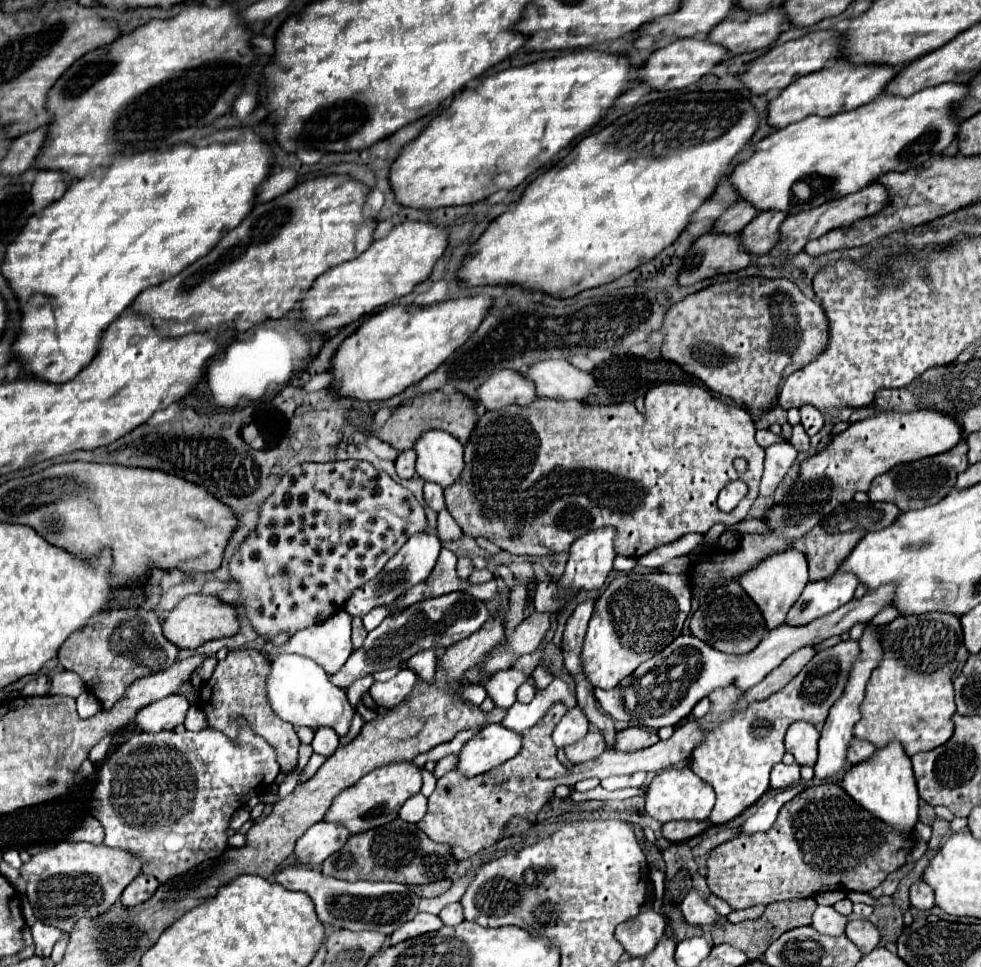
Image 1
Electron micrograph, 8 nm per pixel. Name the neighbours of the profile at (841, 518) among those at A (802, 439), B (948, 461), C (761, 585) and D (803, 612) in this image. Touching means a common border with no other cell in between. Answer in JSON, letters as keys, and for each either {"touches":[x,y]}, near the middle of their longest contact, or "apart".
{"A":"apart","B":{"touches":[887,502]},"C":{"touches":[804,560]},"D":{"touches":[823,578]}}

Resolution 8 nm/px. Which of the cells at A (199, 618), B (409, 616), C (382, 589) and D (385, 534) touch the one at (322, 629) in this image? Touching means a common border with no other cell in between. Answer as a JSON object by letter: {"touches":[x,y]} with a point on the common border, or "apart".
{"A":"apart","B":{"touches":[344,663]},"C":{"touches":[347,612]},"D":{"touches":[317,623]}}

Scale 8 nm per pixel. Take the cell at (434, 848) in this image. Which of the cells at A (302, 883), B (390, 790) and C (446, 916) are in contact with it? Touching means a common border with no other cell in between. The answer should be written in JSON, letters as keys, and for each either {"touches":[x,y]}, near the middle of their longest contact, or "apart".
{"A":{"touches":[361,879]},"B":{"touches":[375,827]},"C":"apart"}

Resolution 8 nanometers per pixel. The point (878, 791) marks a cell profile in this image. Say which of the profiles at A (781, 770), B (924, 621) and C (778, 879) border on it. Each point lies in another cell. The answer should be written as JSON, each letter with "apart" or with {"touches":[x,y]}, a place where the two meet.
{"A":"apart","B":{"touches":[901,745]},"C":{"touches":[871,812]}}

